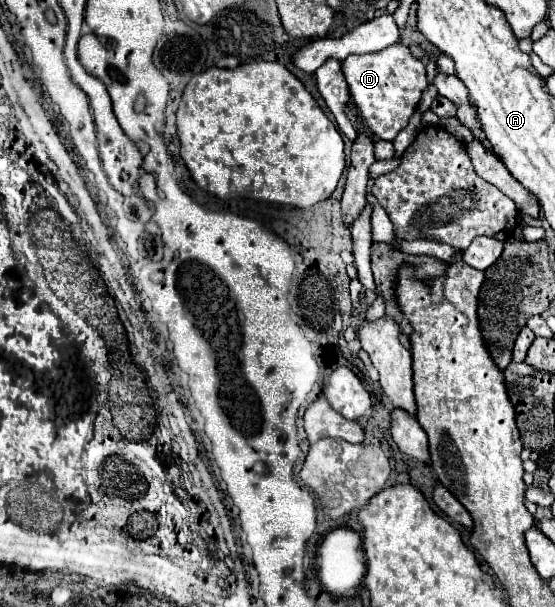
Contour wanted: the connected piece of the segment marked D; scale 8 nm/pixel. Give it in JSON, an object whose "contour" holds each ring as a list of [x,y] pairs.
{"contour":[[[392,44],[370,54],[352,54],[342,62],[342,74],[348,82],[348,90],[360,112],[362,124],[366,124],[376,138],[390,142],[408,124],[422,92],[428,86],[424,64],[416,60],[404,44]]]}

